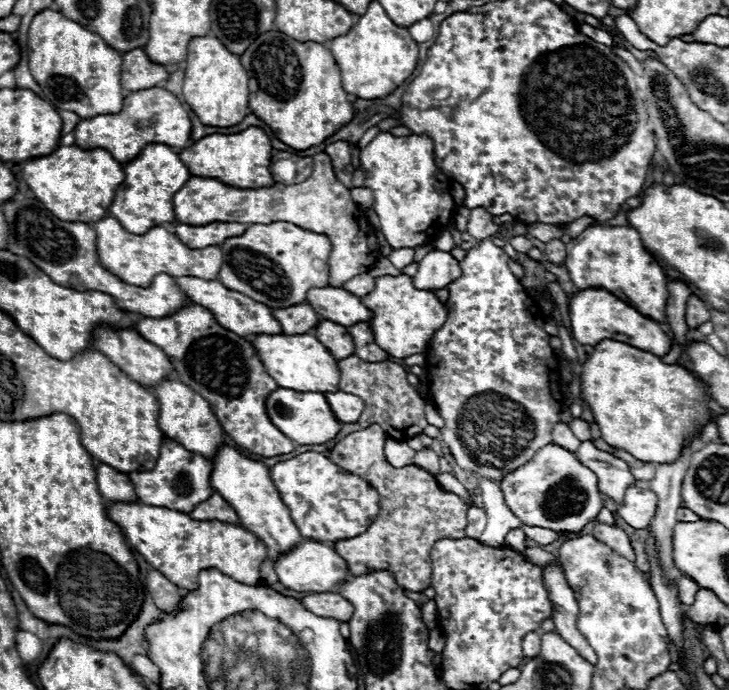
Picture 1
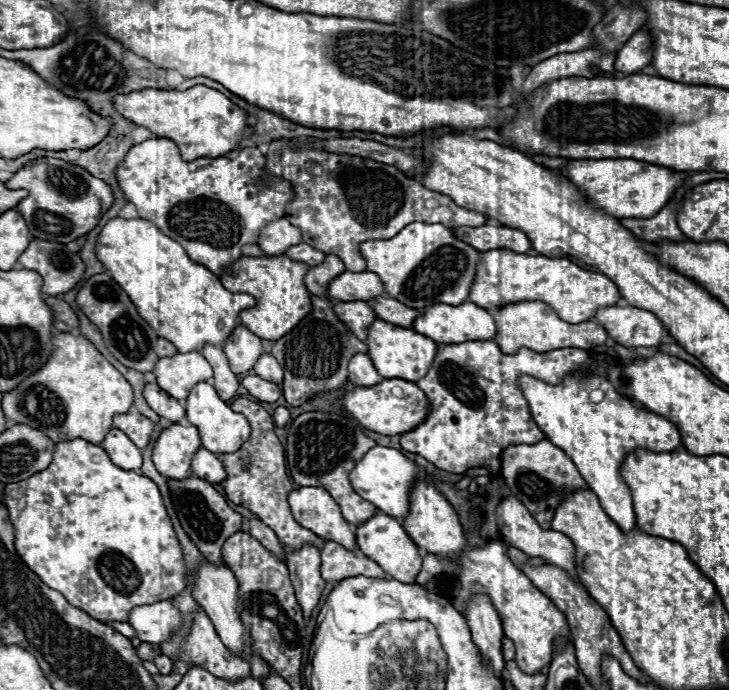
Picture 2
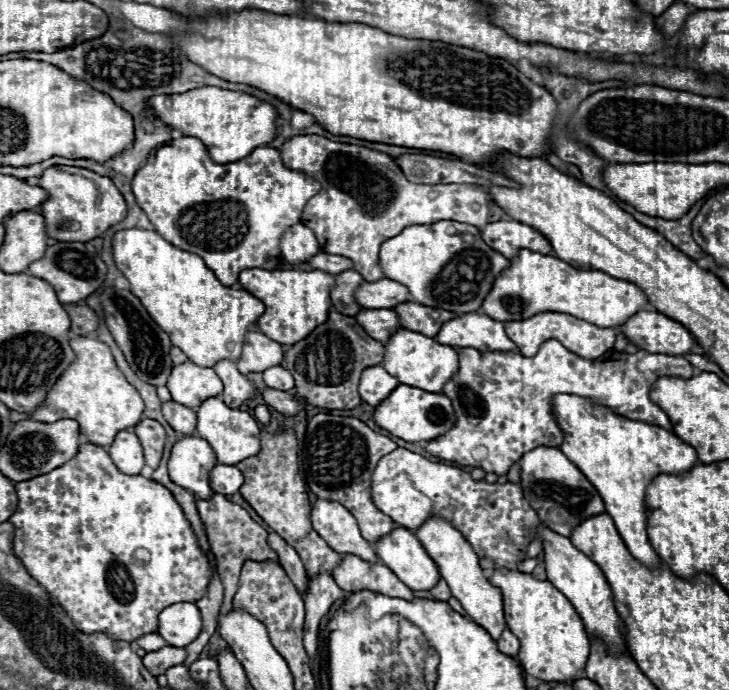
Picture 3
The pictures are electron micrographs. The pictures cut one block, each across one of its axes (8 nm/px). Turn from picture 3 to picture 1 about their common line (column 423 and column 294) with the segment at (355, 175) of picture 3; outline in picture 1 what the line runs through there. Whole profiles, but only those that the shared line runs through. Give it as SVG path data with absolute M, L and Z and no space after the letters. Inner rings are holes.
M324 152L314 156L314 170L312 170L310 178L304 180L302 184L284 186L284 184L276 182L268 188L234 188L234 186L226 186L214 178L190 176L188 182L174 194L172 206L174 206L176 220L182 224L190 224L190 226L204 226L208 222L240 222L240 224L276 222L276 218L284 218L284 222L296 222L296 226L300 226L304 230L312 230L316 234L328 236L332 242L332 254L328 258L328 274L330 274L328 284L330 286L344 286L344 282L348 278L352 278L352 274L368 272L374 266L374 262L378 260L378 240L376 240L374 228L366 220L362 208L352 200L350 190L336 178L332 162Z

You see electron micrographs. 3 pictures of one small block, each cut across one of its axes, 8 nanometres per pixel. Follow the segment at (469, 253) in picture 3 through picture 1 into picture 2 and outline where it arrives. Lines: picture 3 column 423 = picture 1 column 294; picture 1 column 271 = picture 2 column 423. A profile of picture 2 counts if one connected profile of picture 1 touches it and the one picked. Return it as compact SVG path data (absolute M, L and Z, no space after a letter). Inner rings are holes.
M424 222L404 226L394 238L364 242L360 244L360 254L366 260L366 270L372 270L382 280L386 294L416 310L436 302L452 306L464 302L472 286L476 262L480 260L480 252L458 240L450 228Z

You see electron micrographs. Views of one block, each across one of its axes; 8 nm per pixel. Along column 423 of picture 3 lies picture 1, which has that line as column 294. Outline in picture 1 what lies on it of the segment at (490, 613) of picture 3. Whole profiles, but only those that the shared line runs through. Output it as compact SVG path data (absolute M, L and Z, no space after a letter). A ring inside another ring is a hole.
M224 442L212 460L210 484L236 510L240 524L246 530L254 532L270 552L288 552L292 546L296 546L302 540L298 528L290 518L288 508L282 504L278 490L274 488L266 464L242 456L238 450L234 450L230 444Z

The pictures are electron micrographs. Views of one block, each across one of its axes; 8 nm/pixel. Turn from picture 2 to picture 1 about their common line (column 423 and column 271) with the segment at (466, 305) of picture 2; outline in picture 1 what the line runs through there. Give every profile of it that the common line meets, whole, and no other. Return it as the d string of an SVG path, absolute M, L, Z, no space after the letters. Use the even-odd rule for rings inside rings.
M182 276L176 278L178 288L188 296L188 300L192 304L200 304L206 310L212 312L214 320L224 326L226 330L232 330L234 334L240 336L248 336L248 334L280 334L280 322L272 316L272 310L240 292L228 290L226 286L222 286L218 280L202 280L202 278L192 278L192 276Z

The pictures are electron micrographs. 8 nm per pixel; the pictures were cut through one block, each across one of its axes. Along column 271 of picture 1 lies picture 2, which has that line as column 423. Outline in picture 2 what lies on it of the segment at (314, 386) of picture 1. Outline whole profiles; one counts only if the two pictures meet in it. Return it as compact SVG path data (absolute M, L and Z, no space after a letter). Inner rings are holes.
M376 318L368 326L366 346L368 346L368 356L370 356L374 368L378 370L380 376L384 376L384 378L408 378L410 382L416 382L416 378L422 378L428 372L428 366L432 366L432 358L436 356L438 344L434 340L426 338L424 334L418 334L410 328L394 326L394 324L388 324L388 322Z

